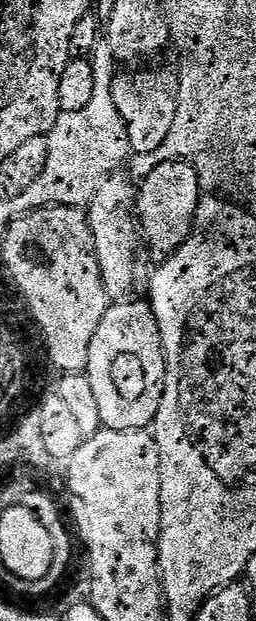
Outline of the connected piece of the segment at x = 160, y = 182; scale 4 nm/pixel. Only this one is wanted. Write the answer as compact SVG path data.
M189 161L165 162L146 177L138 188L138 224L143 235L163 254L177 252L192 233L192 223L202 195L201 173Z

